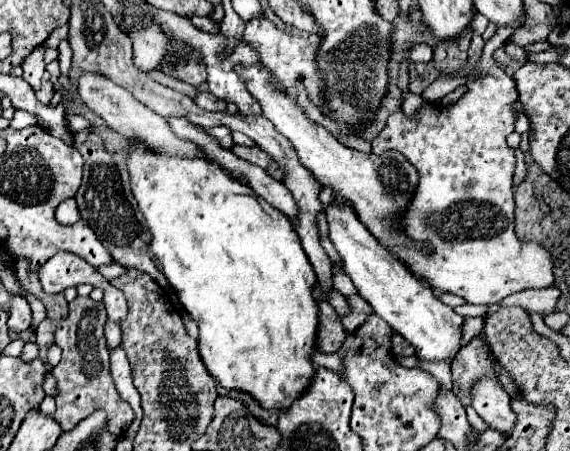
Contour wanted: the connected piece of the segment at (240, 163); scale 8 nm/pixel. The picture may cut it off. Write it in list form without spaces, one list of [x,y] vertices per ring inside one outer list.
[[[179,116],[179,118],[167,118],[167,122],[169,122],[169,126],[171,126],[171,130],[173,130],[173,134],[177,136],[177,138],[183,138],[183,140],[189,140],[189,142],[193,142],[199,150],[203,150],[205,154],[207,154],[207,158],[211,160],[211,162],[215,162],[215,164],[219,164],[219,166],[223,166],[225,170],[229,170],[231,174],[235,174],[237,178],[243,178],[251,188],[253,188],[253,192],[255,194],[259,194],[261,198],[265,198],[271,206],[275,206],[277,210],[281,210],[285,216],[289,216],[291,220],[297,216],[297,206],[295,206],[295,202],[293,202],[293,198],[291,198],[291,192],[285,188],[285,184],[283,182],[279,182],[279,180],[275,180],[275,178],[271,178],[263,168],[259,168],[259,166],[255,166],[255,164],[251,164],[251,162],[245,162],[245,160],[241,160],[239,156],[235,156],[229,148],[223,148],[219,142],[217,142],[217,138],[215,136],[209,136],[207,132],[205,132],[205,128],[203,126],[195,126],[193,122],[189,122],[187,118],[183,118],[183,116]]]

